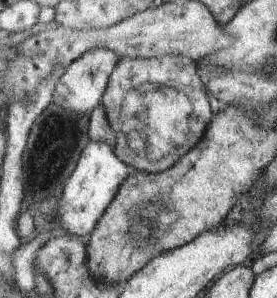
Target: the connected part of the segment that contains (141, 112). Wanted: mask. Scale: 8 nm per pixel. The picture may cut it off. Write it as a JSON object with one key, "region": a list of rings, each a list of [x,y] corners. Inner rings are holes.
{"region":[[[183,55],[152,59],[125,57],[113,71],[102,98],[116,134],[117,156],[132,170],[160,173],[171,168],[204,136],[214,117],[198,62]]]}

